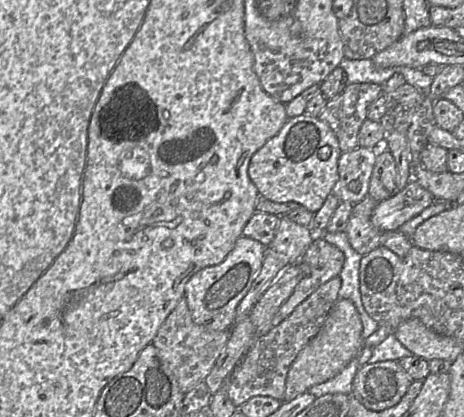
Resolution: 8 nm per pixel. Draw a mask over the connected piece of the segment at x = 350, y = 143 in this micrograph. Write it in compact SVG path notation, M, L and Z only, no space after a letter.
M352 83L340 95L327 101L318 118L335 133L342 152L359 147L358 134L367 119L368 108L382 93L380 85Z

